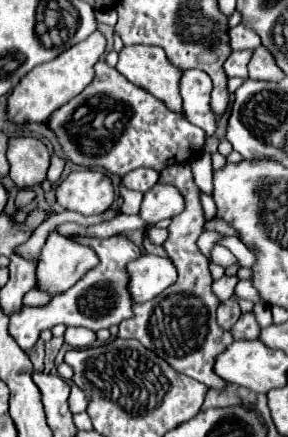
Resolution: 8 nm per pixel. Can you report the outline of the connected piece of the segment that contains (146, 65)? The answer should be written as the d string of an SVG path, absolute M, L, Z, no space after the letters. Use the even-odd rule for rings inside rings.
M130 45L124 47L120 51L120 59L116 69L134 85L142 87L144 91L148 91L150 95L158 97L160 101L164 101L164 105L172 111L182 111L182 97L178 93L178 81L182 77L182 71L178 67L174 67L166 53L162 51L162 47L154 47L154 45Z

